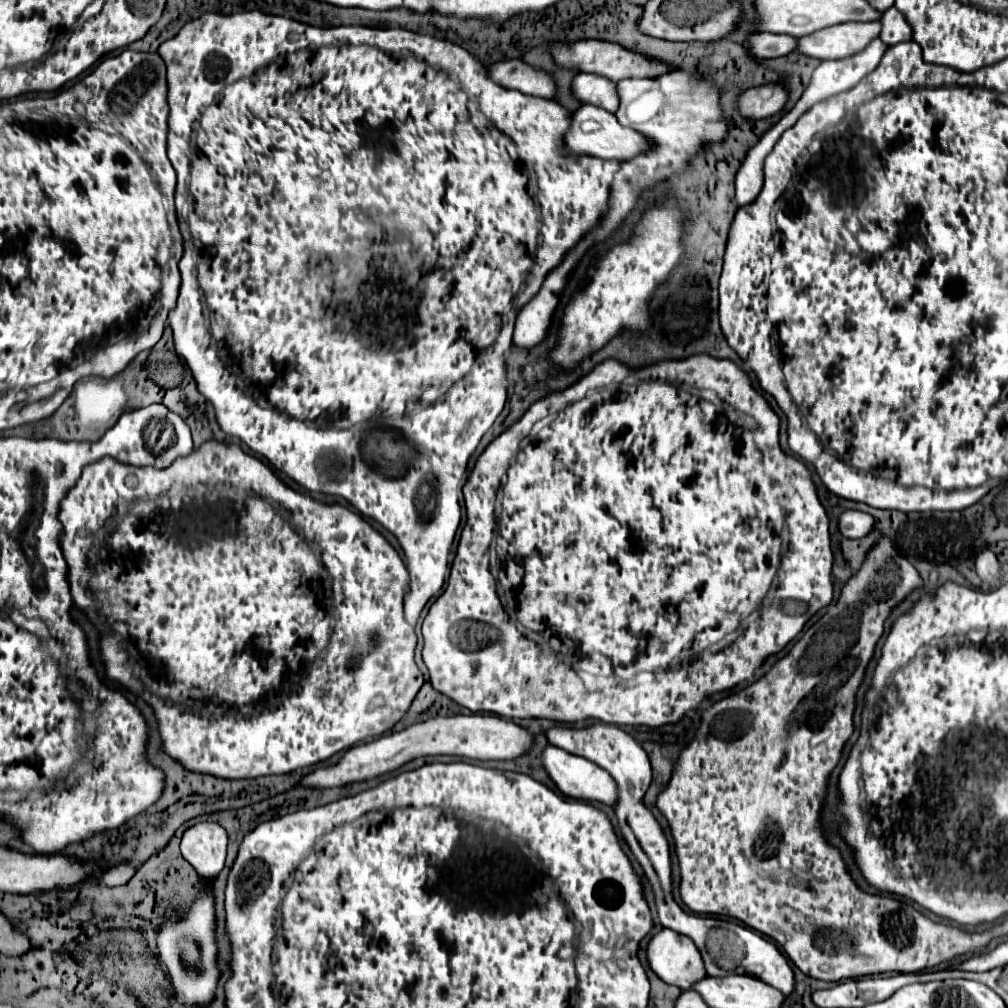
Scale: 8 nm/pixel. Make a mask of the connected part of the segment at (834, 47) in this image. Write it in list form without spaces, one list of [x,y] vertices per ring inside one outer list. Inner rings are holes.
[[[880,21],[842,23],[798,39],[798,51],[816,59],[846,59],[860,53],[882,31]]]

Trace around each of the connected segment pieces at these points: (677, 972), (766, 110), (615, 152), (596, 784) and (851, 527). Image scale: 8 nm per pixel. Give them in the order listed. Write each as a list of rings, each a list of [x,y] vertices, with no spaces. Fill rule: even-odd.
[[[662,929],[660,933],[656,933],[652,937],[652,941],[648,943],[648,963],[650,969],[668,985],[676,985],[682,991],[692,989],[700,979],[706,977],[706,969],[704,969],[704,961],[700,957],[700,951],[696,949],[696,945],[692,943],[692,939],[674,933],[670,929]]]
[[[766,83],[740,95],[740,113],[750,119],[764,119],[780,113],[788,101],[788,89],[782,83]]]
[[[582,105],[572,117],[572,125],[570,125],[570,131],[566,133],[564,147],[570,153],[594,155],[594,157],[600,157],[600,159],[628,161],[628,159],[634,159],[634,157],[650,151],[650,139],[644,137],[642,133],[630,129],[630,127],[622,127],[616,121],[614,113],[608,113],[606,109],[600,109],[596,105]],[[584,129],[588,129],[588,131],[584,131]]]
[[[548,745],[544,749],[542,761],[544,761],[544,767],[546,767],[548,775],[552,777],[552,781],[558,785],[558,789],[566,797],[582,799],[582,801],[598,801],[598,803],[604,803],[604,805],[610,805],[610,807],[616,805],[616,801],[618,801],[616,781],[610,779],[608,771],[604,771],[602,767],[598,767],[596,763],[592,763],[592,761],[588,761],[584,757],[572,755],[568,751],[564,751],[564,749],[556,749],[554,745]]]
[[[844,511],[840,515],[840,533],[850,539],[866,537],[874,527],[874,517],[862,511]]]

